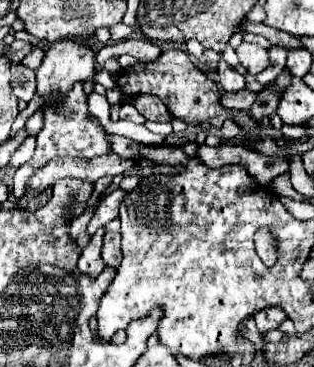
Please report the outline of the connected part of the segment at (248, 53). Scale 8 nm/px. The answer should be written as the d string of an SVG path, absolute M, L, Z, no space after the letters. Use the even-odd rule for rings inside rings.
M241 43L237 47L237 57L249 75L257 75L269 65L267 49L263 49L261 45L255 45L255 43Z

